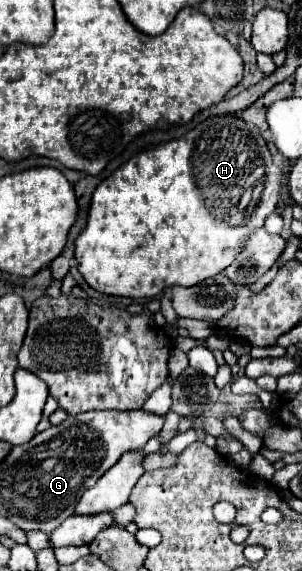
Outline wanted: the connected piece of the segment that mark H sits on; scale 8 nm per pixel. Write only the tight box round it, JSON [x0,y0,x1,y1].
[75,116,281,298]

